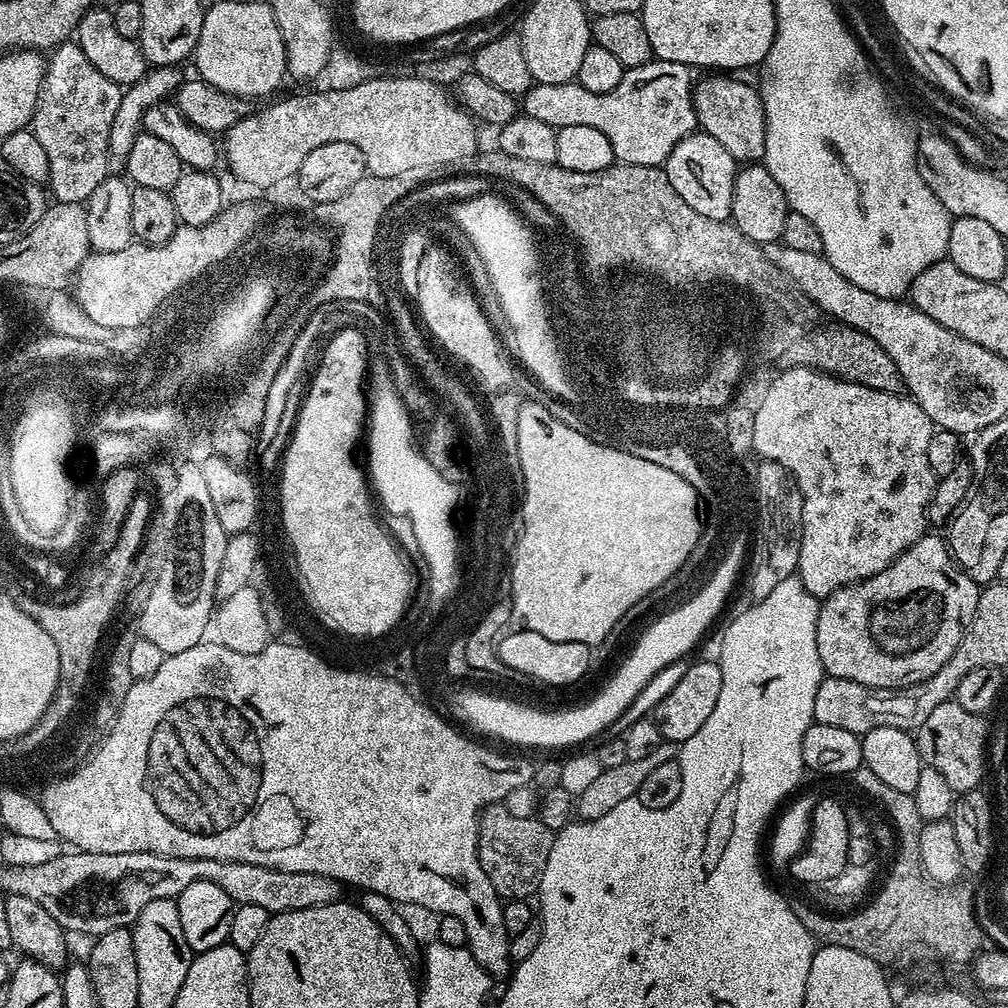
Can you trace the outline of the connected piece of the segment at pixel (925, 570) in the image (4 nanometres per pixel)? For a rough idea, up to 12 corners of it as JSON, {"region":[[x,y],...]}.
{"region":[[943,539],[914,542],[820,606],[825,673],[926,682],[982,588]]}

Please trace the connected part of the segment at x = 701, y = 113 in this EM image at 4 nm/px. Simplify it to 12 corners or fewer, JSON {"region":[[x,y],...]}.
{"region":[[728,74],[692,89],[696,123],[741,165],[763,161],[760,93]]}

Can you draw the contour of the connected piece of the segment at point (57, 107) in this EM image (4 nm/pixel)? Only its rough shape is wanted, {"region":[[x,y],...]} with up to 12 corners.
{"region":[[75,42],[47,57],[30,130],[57,201],[108,179],[121,86]]}

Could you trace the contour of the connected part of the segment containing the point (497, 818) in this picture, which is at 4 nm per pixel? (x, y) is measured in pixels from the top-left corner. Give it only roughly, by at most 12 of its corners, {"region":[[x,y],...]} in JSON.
{"region":[[503,803],[480,814],[478,862],[505,901],[539,889],[553,829]]}

